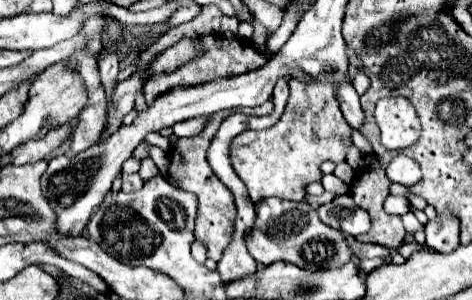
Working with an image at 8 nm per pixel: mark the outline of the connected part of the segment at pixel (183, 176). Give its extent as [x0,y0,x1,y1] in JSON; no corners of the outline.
[168,111,236,261]

